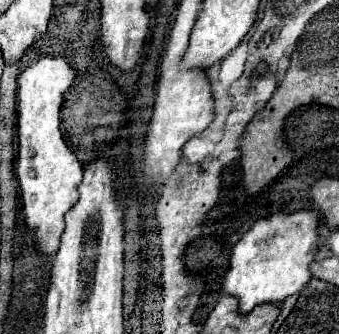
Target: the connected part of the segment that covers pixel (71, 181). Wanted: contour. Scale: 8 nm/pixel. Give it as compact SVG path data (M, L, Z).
M45 56L21 72L17 84L17 134L19 134L19 154L17 154L17 180L23 196L23 216L25 224L33 230L39 244L39 254L47 262L45 278L49 278L51 262L55 250L59 248L59 238L65 230L65 214L79 198L77 186L83 178L83 166L75 152L65 144L59 130L59 112L63 104L63 94L75 78L73 68L63 56Z

